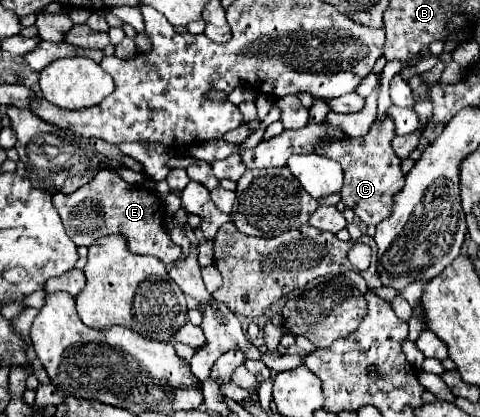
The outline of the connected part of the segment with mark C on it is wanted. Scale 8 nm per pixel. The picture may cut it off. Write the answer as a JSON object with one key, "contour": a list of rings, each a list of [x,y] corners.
{"contour":[[[384,119],[380,125],[372,125],[372,129],[368,131],[368,135],[364,137],[350,137],[348,141],[328,141],[318,145],[318,155],[326,155],[334,161],[338,161],[344,169],[344,187],[340,191],[342,201],[352,207],[352,211],[366,223],[366,225],[378,225],[384,217],[390,215],[392,211],[392,195],[398,193],[404,187],[404,173],[400,171],[400,159],[396,157],[396,153],[392,151],[392,141],[394,137],[394,123],[392,119]]]}

